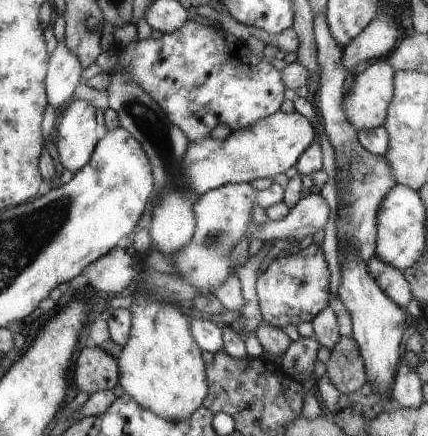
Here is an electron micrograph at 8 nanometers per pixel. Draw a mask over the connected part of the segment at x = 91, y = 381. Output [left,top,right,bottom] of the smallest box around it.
[73,343,119,394]

